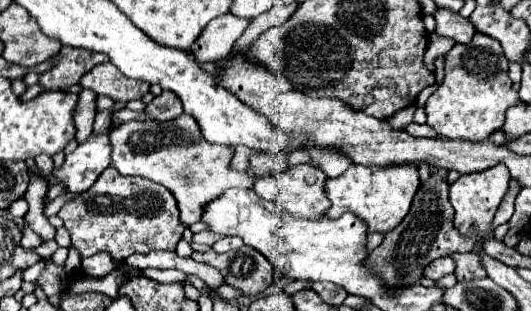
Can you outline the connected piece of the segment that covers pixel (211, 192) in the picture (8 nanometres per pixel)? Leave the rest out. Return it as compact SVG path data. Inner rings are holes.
M180 114L174 120L168 122L124 122L110 134L112 142L112 166L124 174L124 176L140 176L148 178L152 182L158 182L166 186L180 208L180 222L186 226L183 238L190 244L193 251L206 252L210 249L192 241L193 232L190 226L194 222L200 222L204 206L228 188L246 188L252 190L254 180L278 174L288 170L290 162L286 154L272 154L272 152L258 152L250 156L250 166L246 172L236 172L230 168L230 162L234 158L234 148L230 146L216 146L212 142L206 142L200 134L200 126L196 126L196 120L190 114Z

